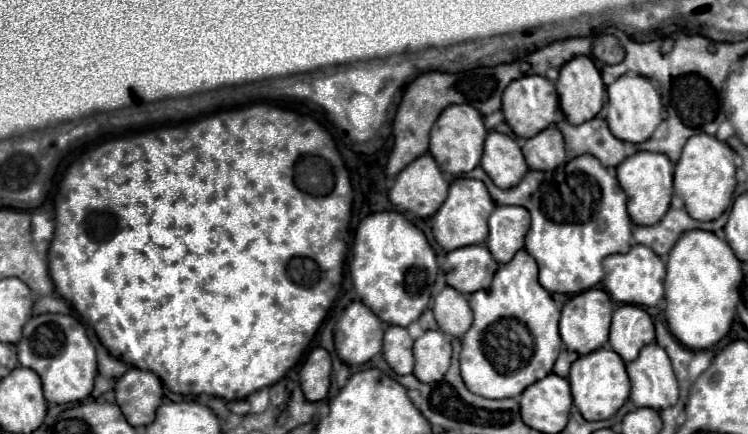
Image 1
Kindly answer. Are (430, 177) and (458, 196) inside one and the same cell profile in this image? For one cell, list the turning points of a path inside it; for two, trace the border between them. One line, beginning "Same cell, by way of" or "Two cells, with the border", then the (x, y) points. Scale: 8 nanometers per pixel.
Two cells, with the border (430, 220), (435, 215), (435, 212), (437, 212), (437, 210), (441, 207), (441, 204), (445, 202), (446, 197), (448, 196), (450, 188), (449, 180)

